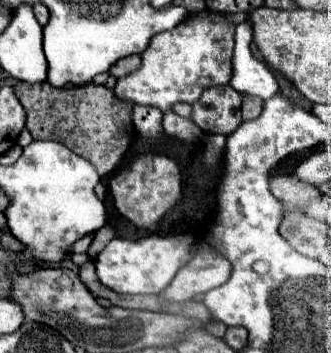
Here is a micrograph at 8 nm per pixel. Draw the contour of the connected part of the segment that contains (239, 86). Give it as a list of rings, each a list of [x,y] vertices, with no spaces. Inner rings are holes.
[[[249,23],[236,25],[233,77],[229,85],[233,85],[233,89],[241,95],[255,95],[265,101],[277,93],[277,81],[269,67],[253,57],[252,39],[252,26]]]

